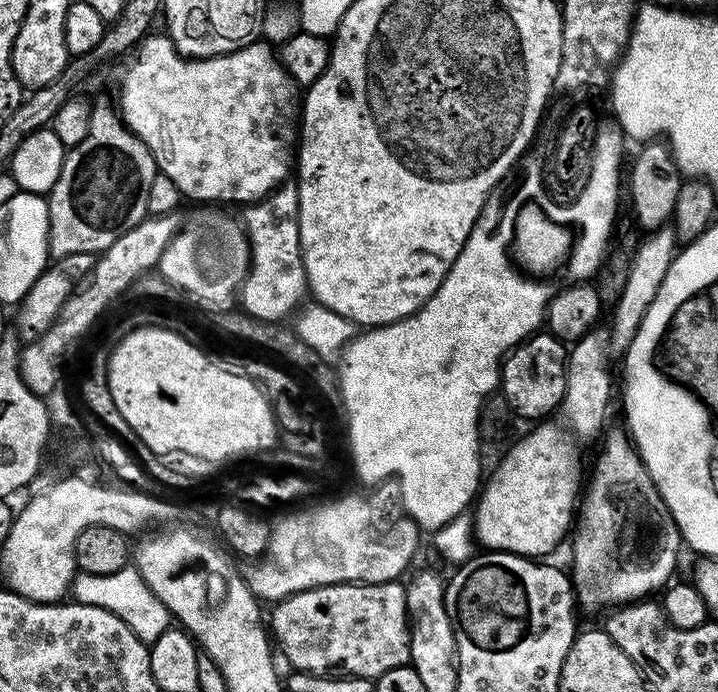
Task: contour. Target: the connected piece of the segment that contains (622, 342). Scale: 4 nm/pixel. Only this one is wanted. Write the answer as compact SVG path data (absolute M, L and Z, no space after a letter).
M675 227L659 228L657 232L649 232L643 238L645 240L641 242L640 249L632 256L632 265L628 268L624 289L621 290L620 297L616 300L616 309L612 312L610 348L613 353L617 352L617 354L627 352L630 342L634 342L634 334L638 334L638 326L646 310L650 310L650 302L654 302L678 250Z

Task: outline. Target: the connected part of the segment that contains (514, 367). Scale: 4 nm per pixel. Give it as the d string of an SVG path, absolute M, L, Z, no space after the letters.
M547 330L537 331L517 344L500 366L499 391L508 399L508 405L517 417L528 422L540 422L551 417L564 401L568 385L568 354L570 348Z

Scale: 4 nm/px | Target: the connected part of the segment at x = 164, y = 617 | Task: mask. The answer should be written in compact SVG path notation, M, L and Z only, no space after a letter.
M130 564L112 575L95 576L89 572L80 572L72 581L70 592L81 604L109 609L131 626L136 637L149 646L168 630L172 622L171 612L145 584L140 572Z

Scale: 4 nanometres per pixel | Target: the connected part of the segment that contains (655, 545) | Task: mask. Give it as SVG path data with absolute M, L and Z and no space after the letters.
M623 427L620 428L603 433L604 449L592 468L592 477L586 480L586 487L579 497L574 527L570 532L570 579L575 593L575 603L588 612L600 612L603 608L612 610L629 602L643 601L653 595L651 592L659 593L673 579L672 571L680 560L680 548L682 549L680 531L666 502L660 497L660 492L650 478L629 433Z

